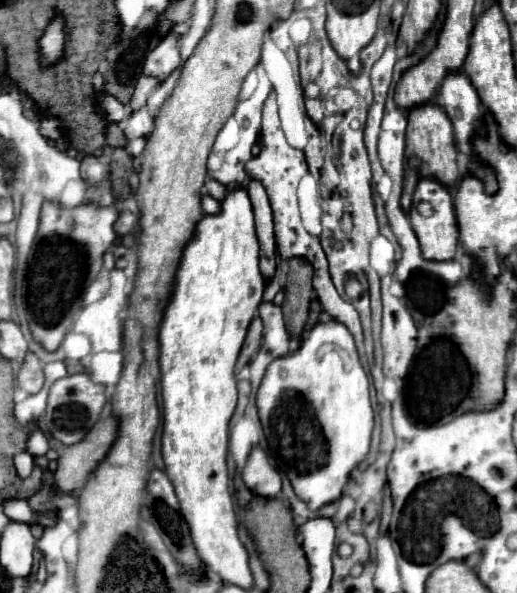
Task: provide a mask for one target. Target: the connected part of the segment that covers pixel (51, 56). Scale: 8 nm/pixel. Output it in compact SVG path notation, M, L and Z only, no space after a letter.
M56 17L44 31L42 39L40 39L40 49L42 49L42 63L52 65L62 57L62 49L64 49L64 21L60 17Z

